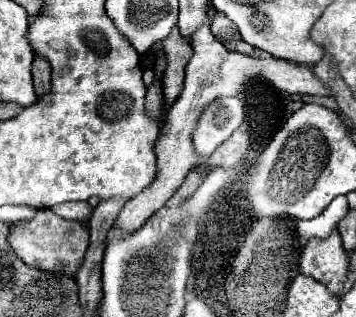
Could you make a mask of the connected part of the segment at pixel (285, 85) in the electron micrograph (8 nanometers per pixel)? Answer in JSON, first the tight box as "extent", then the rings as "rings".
{"extent":[112,22,328,238],"rings":[[[204,22],[190,38],[190,44],[194,48],[194,54],[186,66],[186,80],[184,80],[184,90],[180,98],[172,104],[166,124],[160,132],[160,138],[156,142],[156,156],[158,156],[158,174],[154,184],[146,188],[146,192],[140,192],[140,196],[134,196],[124,204],[122,212],[118,214],[114,226],[112,226],[112,236],[122,238],[132,232],[136,232],[144,222],[166,204],[166,200],[180,188],[184,182],[186,174],[190,172],[192,164],[196,164],[196,150],[192,148],[192,128],[196,126],[196,120],[200,118],[200,112],[210,104],[210,100],[216,100],[220,96],[236,96],[238,92],[244,90],[244,84],[256,76],[264,76],[270,80],[278,90],[288,92],[288,94],[314,94],[314,96],[328,96],[328,90],[316,80],[316,74],[310,68],[278,60],[272,56],[266,58],[254,58],[254,56],[244,56],[240,52],[230,52],[216,40],[216,36],[210,32],[210,24]]]}

